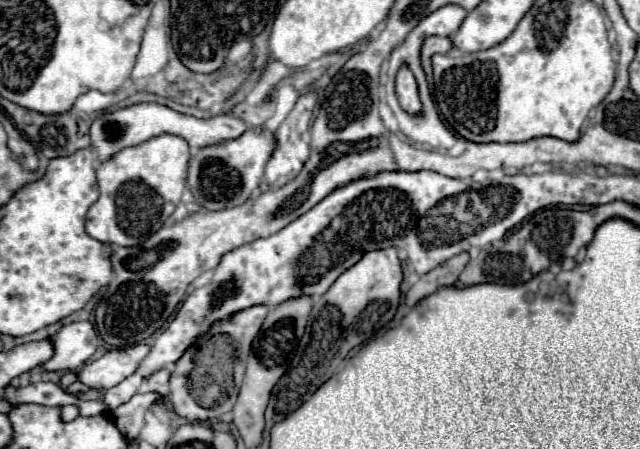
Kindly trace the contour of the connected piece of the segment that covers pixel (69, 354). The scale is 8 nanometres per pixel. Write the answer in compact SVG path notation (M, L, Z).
M90 322L64 324L56 334L50 336L54 356L42 364L44 370L76 370L80 368L102 342Z

